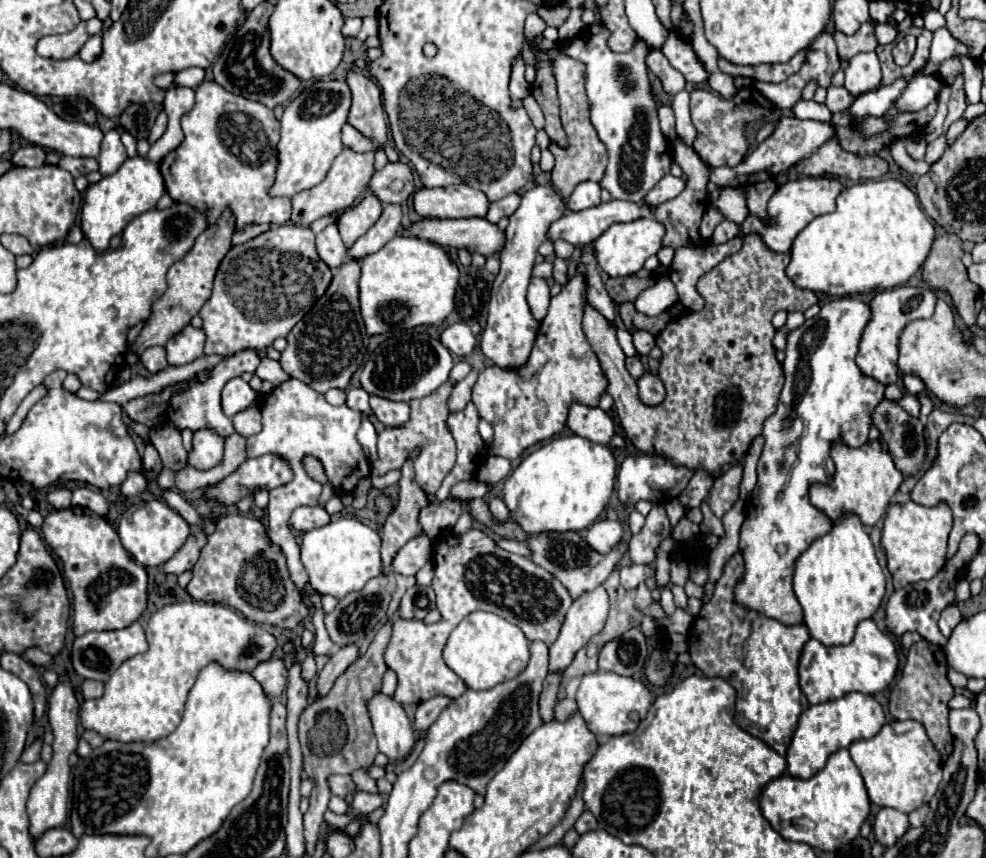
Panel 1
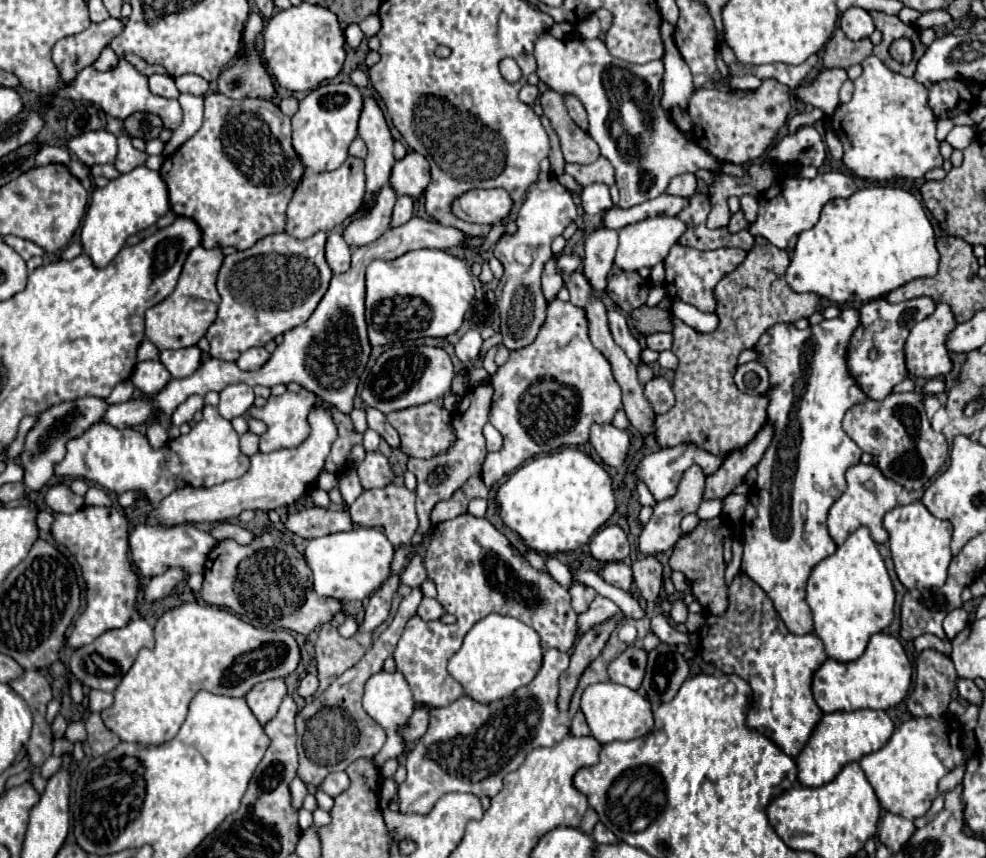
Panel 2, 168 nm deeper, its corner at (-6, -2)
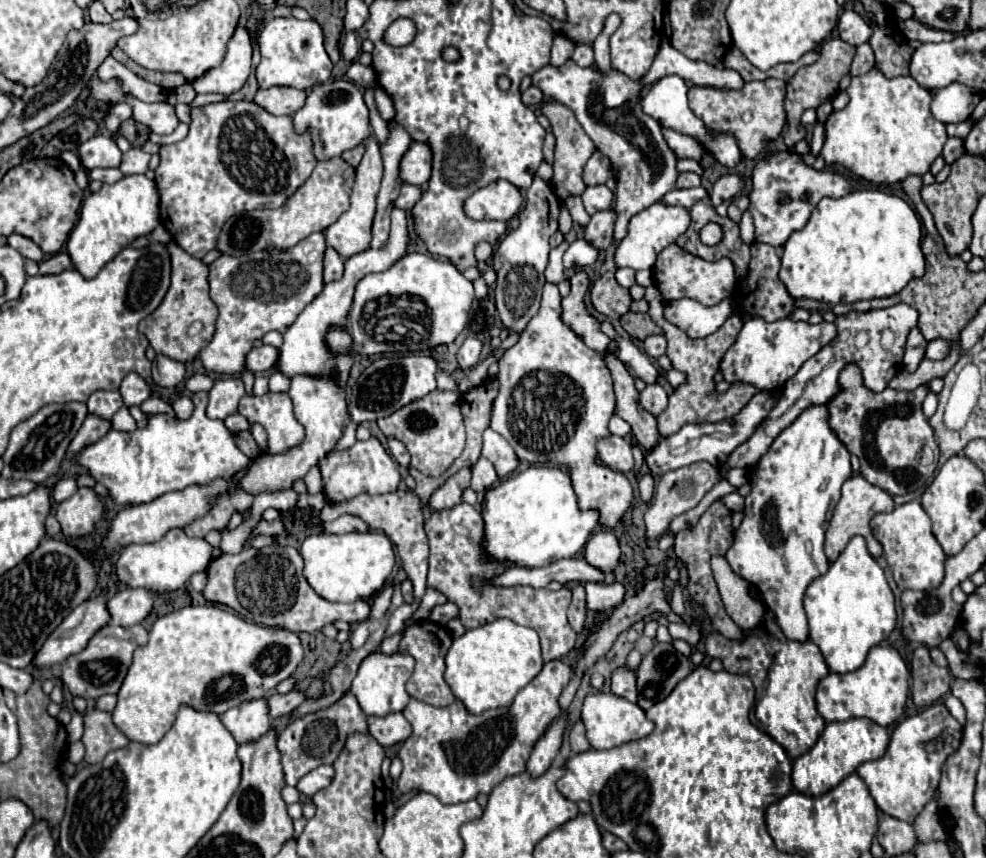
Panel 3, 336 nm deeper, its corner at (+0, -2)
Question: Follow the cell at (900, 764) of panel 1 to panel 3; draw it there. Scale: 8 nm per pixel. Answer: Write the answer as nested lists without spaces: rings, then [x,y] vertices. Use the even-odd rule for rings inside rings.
[[[934,704],[924,712],[898,722],[886,754],[878,760],[864,762],[856,774],[866,782],[872,798],[884,814],[912,824],[922,808],[932,800],[938,788],[942,764],[960,746],[960,740],[960,722],[948,712],[944,704]]]

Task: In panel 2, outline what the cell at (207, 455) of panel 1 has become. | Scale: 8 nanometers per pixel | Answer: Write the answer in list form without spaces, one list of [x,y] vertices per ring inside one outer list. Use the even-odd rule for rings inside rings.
[[[204,406],[202,420],[188,434],[168,440],[160,450],[152,450],[148,438],[134,428],[120,430],[100,420],[82,436],[66,442],[66,456],[54,464],[54,474],[84,478],[116,494],[142,490],[150,502],[158,504],[172,490],[184,486],[216,486],[238,478],[248,470],[248,462],[250,458],[238,448],[238,434],[230,420],[222,418],[214,406]]]

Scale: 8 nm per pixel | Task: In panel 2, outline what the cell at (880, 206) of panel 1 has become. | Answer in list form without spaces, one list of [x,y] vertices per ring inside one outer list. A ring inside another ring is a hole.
[[[872,186],[854,192],[846,200],[838,198],[828,202],[822,208],[818,224],[800,232],[790,268],[786,272],[786,282],[794,292],[814,292],[838,304],[846,304],[852,298],[856,298],[856,302],[870,302],[916,278],[936,274],[938,260],[940,254],[936,250],[934,228],[920,200],[902,188]]]

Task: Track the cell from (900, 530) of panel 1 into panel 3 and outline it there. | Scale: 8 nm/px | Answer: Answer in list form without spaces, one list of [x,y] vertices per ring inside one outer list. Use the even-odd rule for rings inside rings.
[[[906,502],[888,514],[876,514],[870,522],[870,528],[874,538],[884,548],[884,558],[888,560],[900,590],[930,590],[940,586],[944,578],[946,554],[942,546],[938,546],[938,540],[932,534],[930,516],[924,512],[920,502]]]

